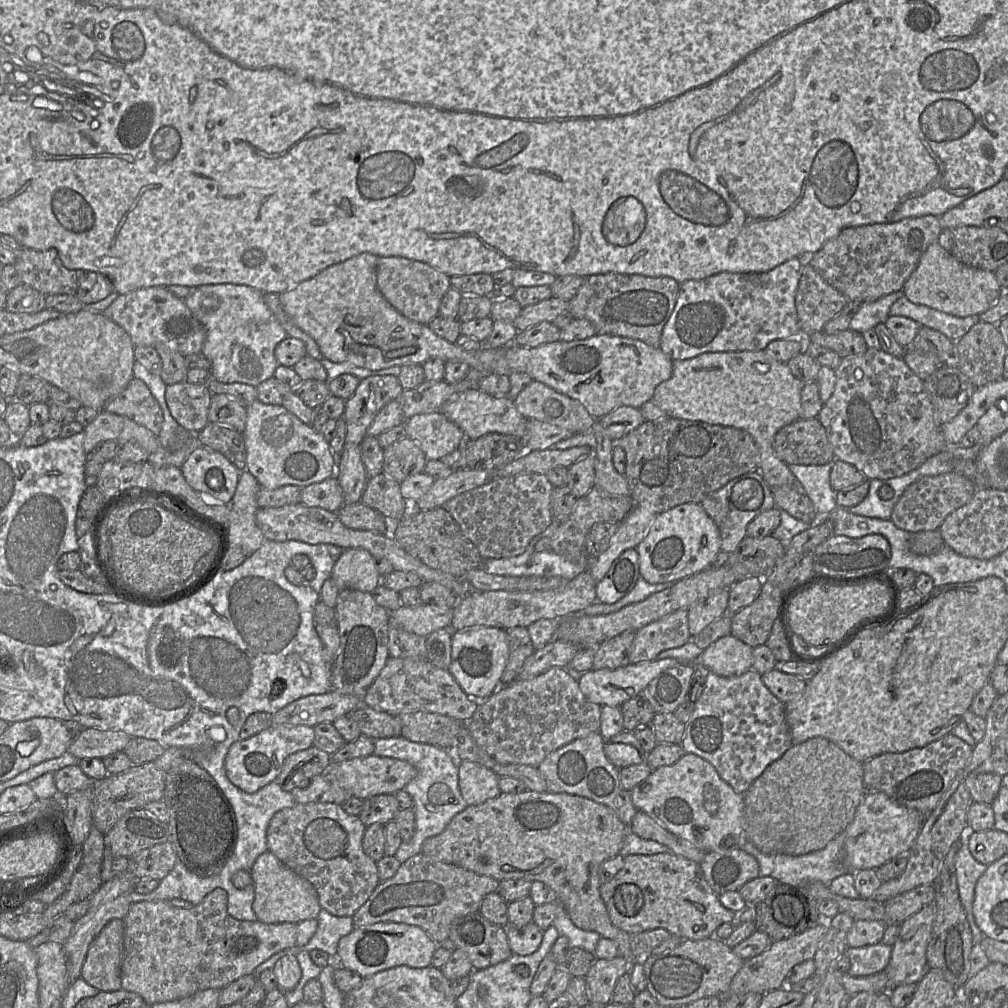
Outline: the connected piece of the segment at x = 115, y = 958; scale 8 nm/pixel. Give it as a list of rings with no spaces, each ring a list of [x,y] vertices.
[[[124,920],[108,922],[91,943],[81,978],[102,992],[122,989],[121,964],[124,956]]]

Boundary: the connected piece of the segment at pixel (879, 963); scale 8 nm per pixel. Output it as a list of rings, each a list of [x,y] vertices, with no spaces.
[[[878,944],[851,948],[847,947],[845,955],[850,961],[850,976],[868,976],[883,971],[891,957],[892,946]]]

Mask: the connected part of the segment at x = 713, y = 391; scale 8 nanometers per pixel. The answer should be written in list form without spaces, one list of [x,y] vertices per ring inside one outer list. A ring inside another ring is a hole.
[[[766,350],[705,352],[690,359],[673,360],[672,376],[655,388],[651,400],[669,417],[698,420],[745,430],[753,437],[759,449],[759,471],[767,484],[770,487],[797,488],[798,480],[788,465],[776,455],[773,440],[782,427],[799,418],[801,391],[804,384],[791,373],[786,363],[775,359]]]

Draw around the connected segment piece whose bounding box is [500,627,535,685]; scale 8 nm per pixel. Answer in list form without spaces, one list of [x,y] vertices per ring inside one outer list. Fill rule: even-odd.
[[[513,627],[506,630],[509,641],[509,657],[501,677],[501,685],[517,679],[517,675],[535,648],[526,627]]]

